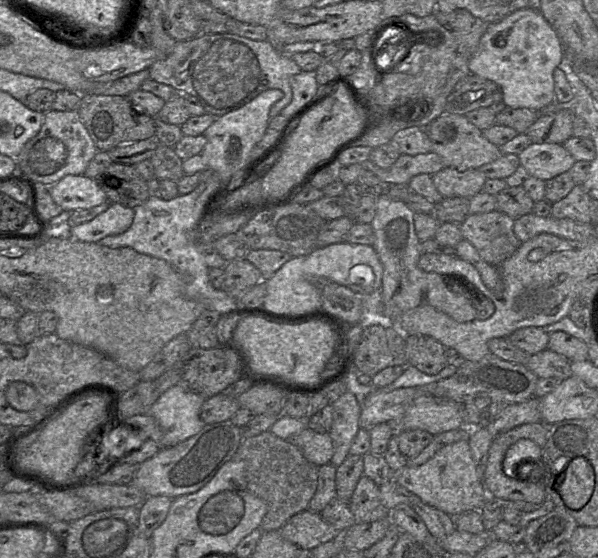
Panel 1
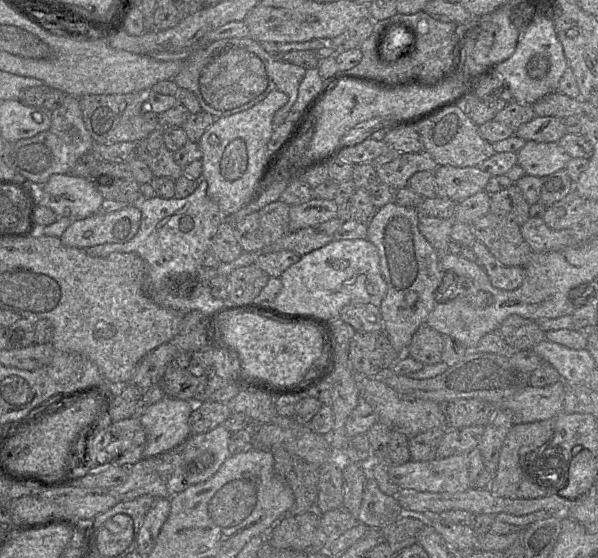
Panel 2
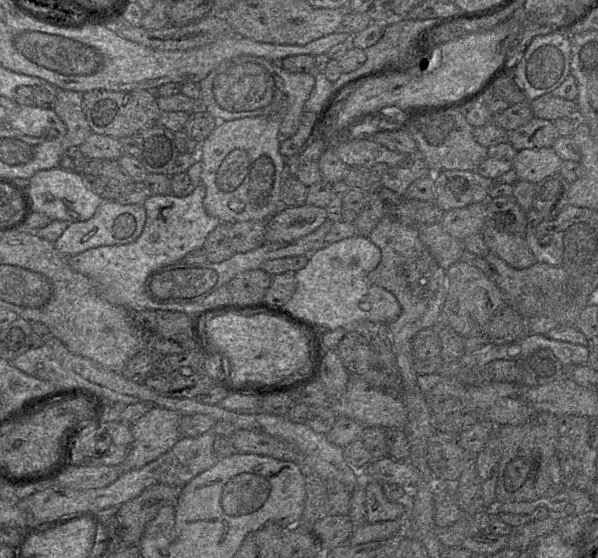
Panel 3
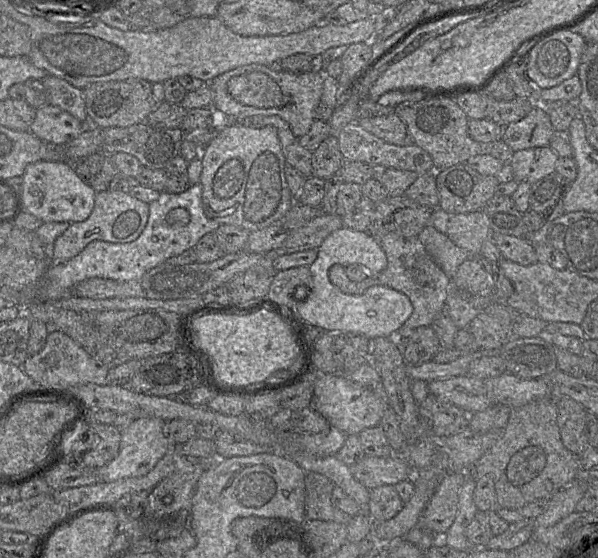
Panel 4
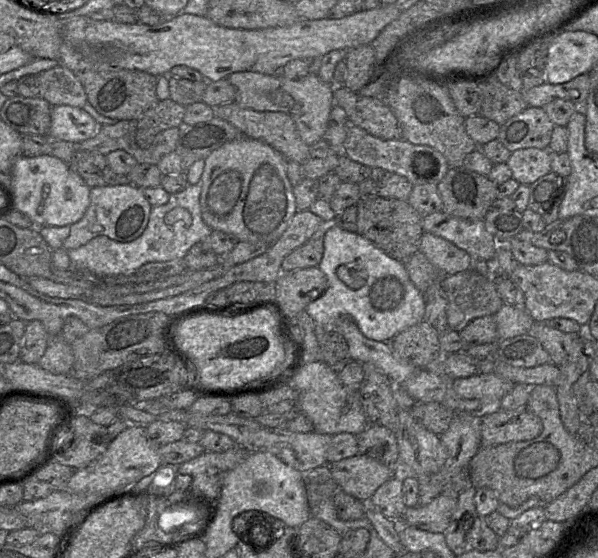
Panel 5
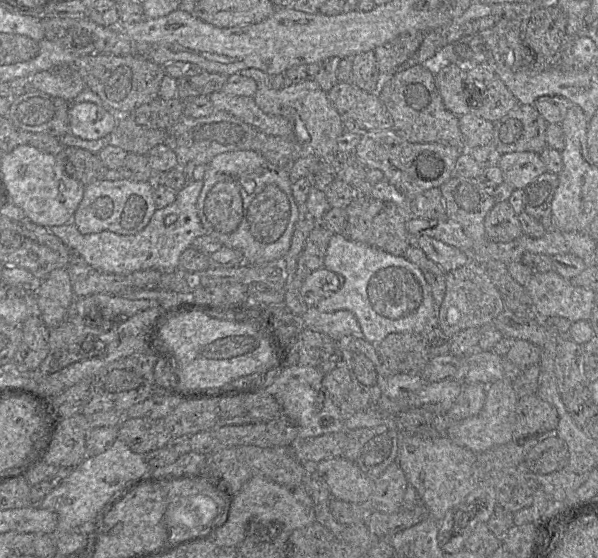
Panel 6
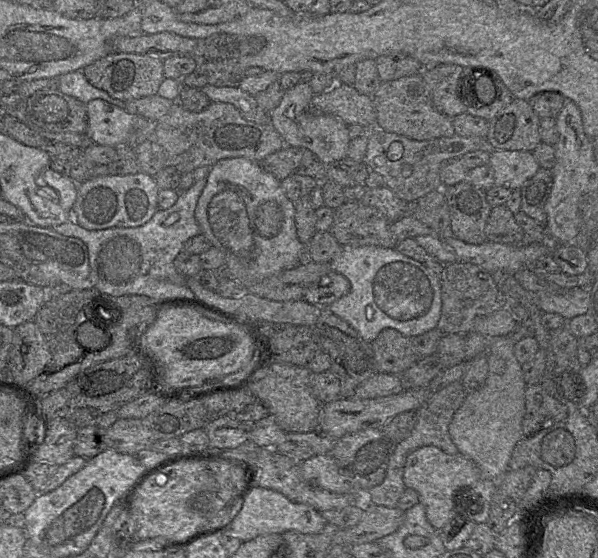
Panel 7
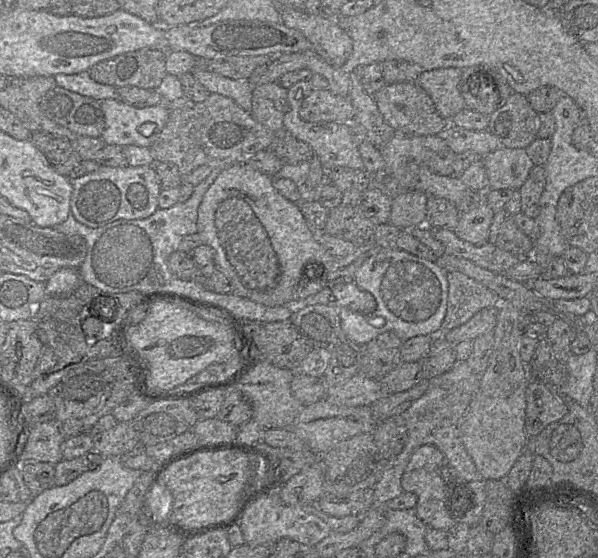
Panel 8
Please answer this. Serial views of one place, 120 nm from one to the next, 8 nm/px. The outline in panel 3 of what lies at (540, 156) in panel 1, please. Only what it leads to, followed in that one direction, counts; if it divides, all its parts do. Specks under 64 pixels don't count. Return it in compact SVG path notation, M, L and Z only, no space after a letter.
M553 147L526 148L517 152L512 160L512 168L516 171L518 180L536 184L559 172L563 161Z

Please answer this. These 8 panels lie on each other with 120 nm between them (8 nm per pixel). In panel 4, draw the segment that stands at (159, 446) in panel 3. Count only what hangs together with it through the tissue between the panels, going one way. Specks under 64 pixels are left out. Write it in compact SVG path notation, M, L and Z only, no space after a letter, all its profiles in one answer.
M156 417L135 419L121 432L120 448L117 456L108 464L97 468L98 482L113 482L122 478L141 477L146 475L157 462L170 450L171 446L163 434L165 421Z

